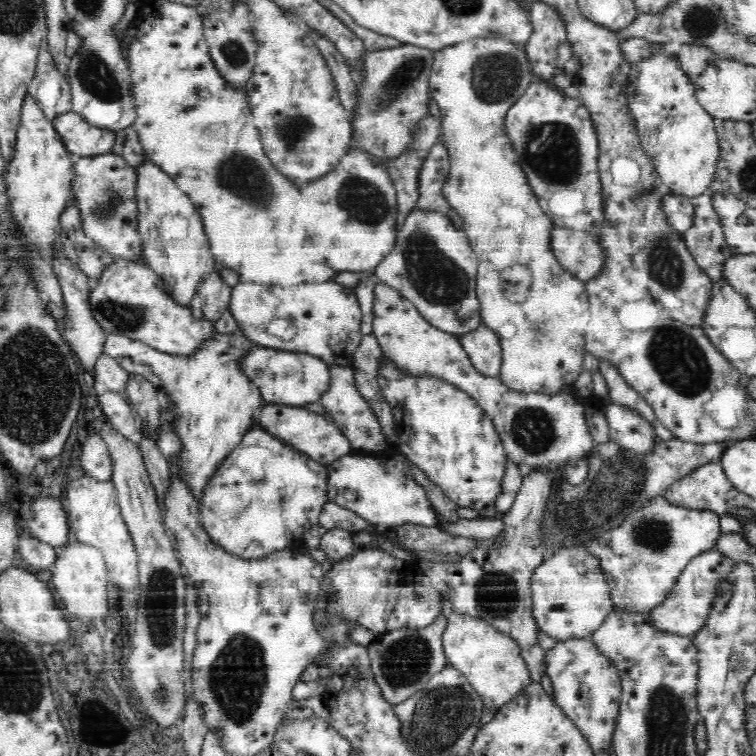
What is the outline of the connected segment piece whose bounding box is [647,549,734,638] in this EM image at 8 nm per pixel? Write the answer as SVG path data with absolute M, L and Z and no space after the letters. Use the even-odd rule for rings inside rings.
M714 549L695 556L678 577L671 593L658 605L648 612L647 622L658 635L676 635L690 638L694 636L704 624L707 613L710 612L711 593L718 584L718 576L726 573L734 561L719 555Z

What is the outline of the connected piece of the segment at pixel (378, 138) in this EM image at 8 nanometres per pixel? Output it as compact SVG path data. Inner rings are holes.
M402 45L398 48L370 51L362 53L359 58L359 67L356 67L354 77L356 79L354 112L351 113L350 122L353 128L353 148L370 155L372 159L384 164L397 162L401 156L413 152L413 142L420 124L430 116L430 102L432 102L429 78L433 65L433 53L412 45Z

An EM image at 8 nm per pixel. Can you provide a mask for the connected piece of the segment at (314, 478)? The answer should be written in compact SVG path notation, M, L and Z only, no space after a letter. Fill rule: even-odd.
M251 428L250 432L238 443L238 446L220 463L212 476L206 480L200 492L199 522L204 536L210 540L211 546L234 555L242 560L261 559L289 548L295 539L301 539L303 534L314 525L318 525L318 514L324 504L329 501L329 472L327 467L306 458L282 441ZM252 450L268 450L274 456L246 456Z

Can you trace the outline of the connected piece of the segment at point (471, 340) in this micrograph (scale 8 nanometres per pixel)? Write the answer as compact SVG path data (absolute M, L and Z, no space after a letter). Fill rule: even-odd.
M481 322L475 330L458 337L473 365L486 376L498 377L503 363L501 337Z

